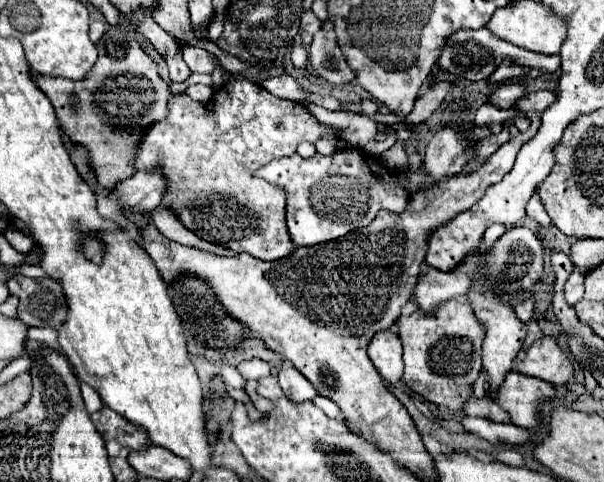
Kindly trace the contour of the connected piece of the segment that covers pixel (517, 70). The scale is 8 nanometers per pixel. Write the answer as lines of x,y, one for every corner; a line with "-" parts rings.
505,61
505,63
501,63
501,67
497,67
497,71
491,75
491,83
501,83
501,81
509,81
509,79
511,79
511,81
517,81
517,79
521,79
525,73
527,73
525,67

